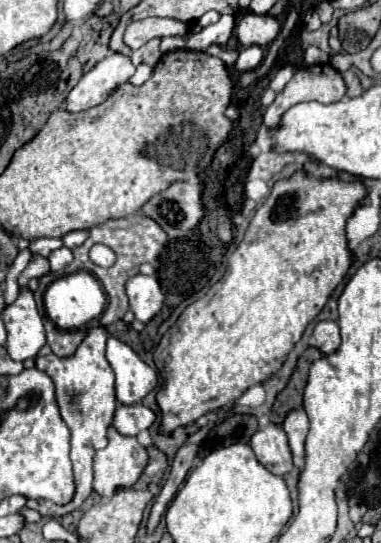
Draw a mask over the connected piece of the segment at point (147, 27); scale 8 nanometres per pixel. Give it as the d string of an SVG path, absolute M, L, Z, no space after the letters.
M143 18L139 22L131 22L125 30L125 44L129 48L141 48L151 38L165 38L165 36L187 36L189 26L179 20L169 18Z

